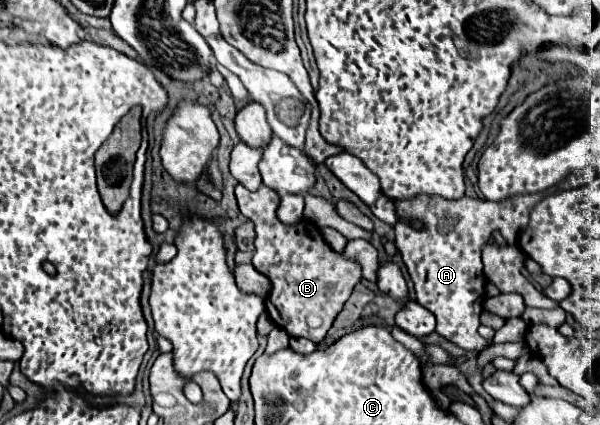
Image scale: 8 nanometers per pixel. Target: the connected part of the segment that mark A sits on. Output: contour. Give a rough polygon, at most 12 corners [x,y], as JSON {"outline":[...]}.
{"outline":[[555,189],[505,201],[397,201],[395,245],[417,303],[465,351],[485,303],[481,247],[509,245]]}

